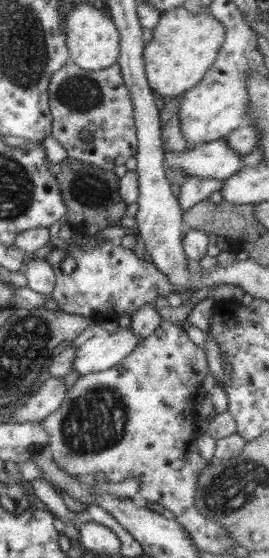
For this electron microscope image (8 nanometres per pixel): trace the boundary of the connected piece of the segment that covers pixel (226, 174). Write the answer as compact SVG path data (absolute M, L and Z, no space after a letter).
M222 139L194 145L180 153L163 153L166 169L183 171L188 178L226 180L243 169L242 154Z

